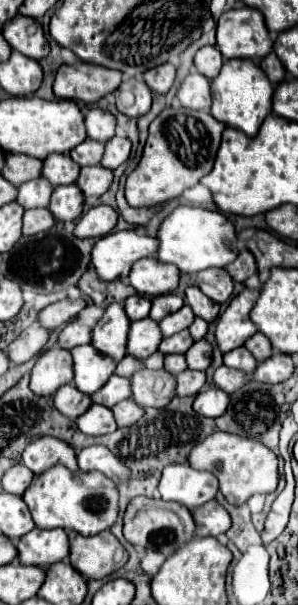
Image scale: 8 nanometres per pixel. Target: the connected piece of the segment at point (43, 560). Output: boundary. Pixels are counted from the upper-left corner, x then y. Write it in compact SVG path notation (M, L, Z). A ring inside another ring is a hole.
M33 529L17 543L23 565L47 567L69 555L69 541L63 529Z

